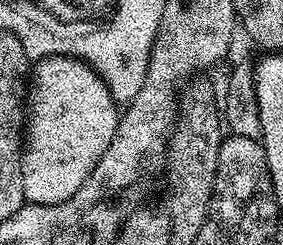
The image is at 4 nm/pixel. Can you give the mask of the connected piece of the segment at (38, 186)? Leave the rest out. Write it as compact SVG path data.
M47 56L31 70L22 164L23 197L30 204L67 201L105 154L119 124L119 108L94 69L69 56Z

